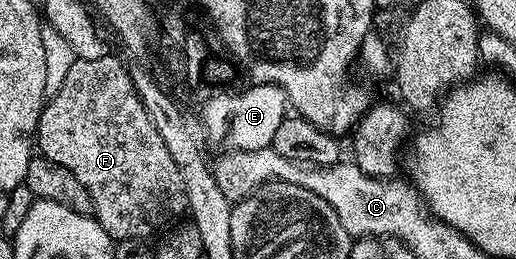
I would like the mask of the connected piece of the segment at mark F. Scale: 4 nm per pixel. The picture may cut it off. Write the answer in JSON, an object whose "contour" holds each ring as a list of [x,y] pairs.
{"contour":[[[106,52],[102,56],[98,56],[98,60],[77,58],[74,64],[70,64],[70,72],[66,72],[66,80],[62,80],[62,88],[58,88],[58,92],[51,95],[45,101],[44,110],[40,113],[40,123],[36,125],[34,142],[43,157],[54,160],[54,164],[62,164],[62,168],[70,168],[70,172],[74,172],[74,176],[78,176],[79,182],[82,183],[82,188],[86,188],[86,192],[90,192],[92,214],[95,220],[106,230],[113,240],[147,239],[147,234],[154,233],[153,235],[155,235],[157,231],[167,227],[169,223],[179,219],[187,211],[188,197],[186,196],[184,181],[182,180],[182,172],[178,172],[178,164],[174,164],[174,160],[171,158],[170,152],[162,140],[162,136],[158,136],[158,128],[154,128],[154,120],[150,120],[150,116],[146,112],[146,108],[134,88],[132,70],[129,67],[124,67],[112,55],[112,52]]]}

